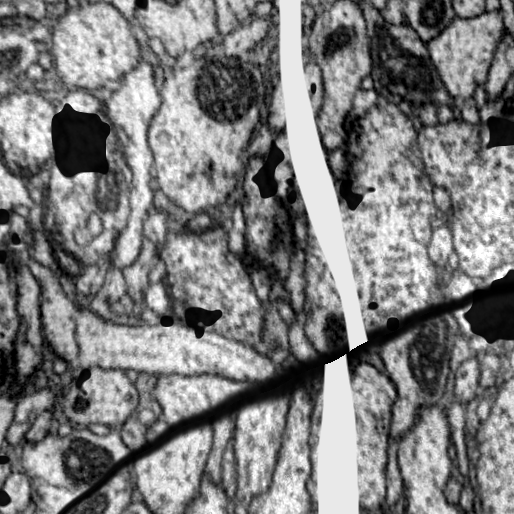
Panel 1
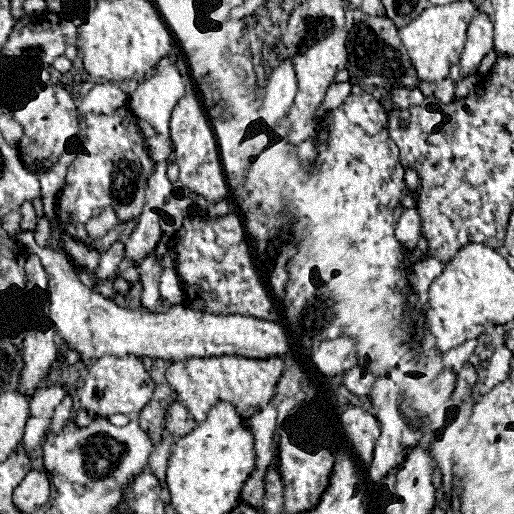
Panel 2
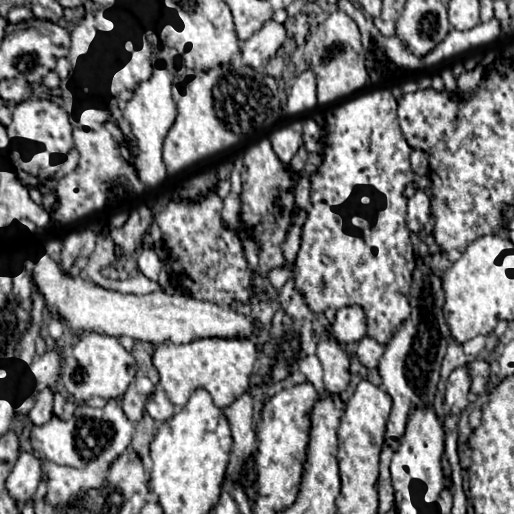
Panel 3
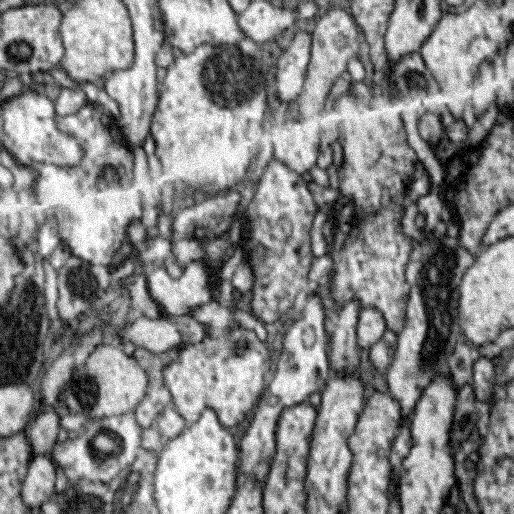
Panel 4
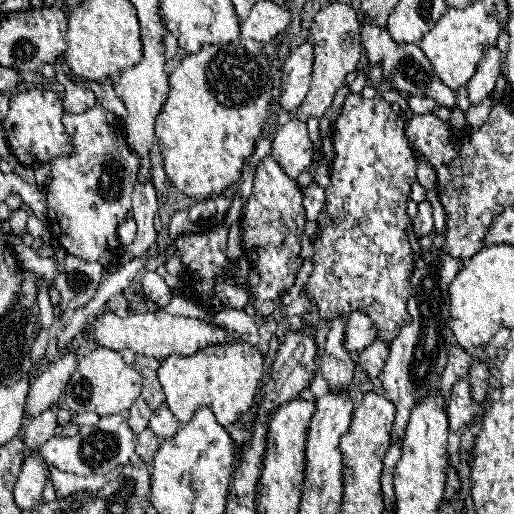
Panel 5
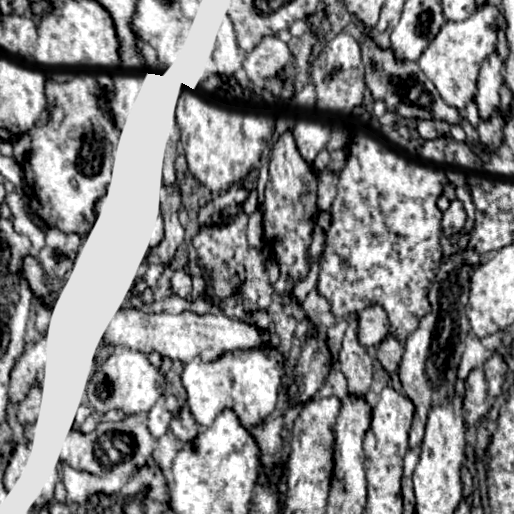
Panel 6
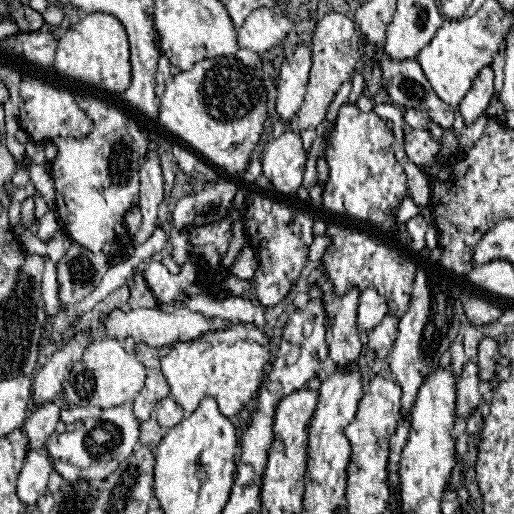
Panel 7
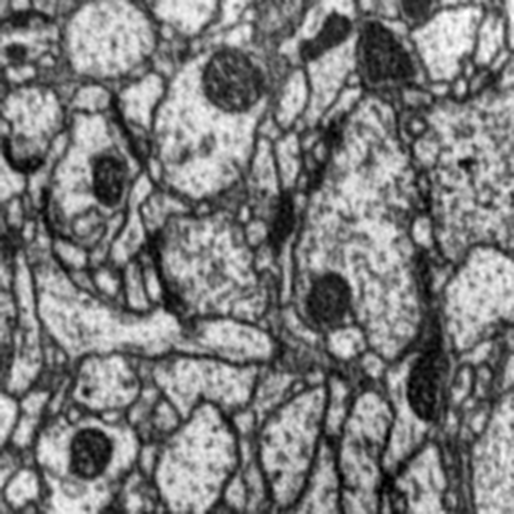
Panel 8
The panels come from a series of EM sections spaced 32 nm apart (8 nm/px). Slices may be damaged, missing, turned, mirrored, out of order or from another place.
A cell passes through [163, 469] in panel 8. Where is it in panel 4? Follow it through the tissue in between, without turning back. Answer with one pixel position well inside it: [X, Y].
[195, 481]

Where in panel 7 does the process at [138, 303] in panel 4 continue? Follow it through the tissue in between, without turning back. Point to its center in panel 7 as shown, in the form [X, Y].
[141, 296]

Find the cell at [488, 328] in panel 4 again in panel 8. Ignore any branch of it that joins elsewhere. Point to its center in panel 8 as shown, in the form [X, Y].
[488, 290]

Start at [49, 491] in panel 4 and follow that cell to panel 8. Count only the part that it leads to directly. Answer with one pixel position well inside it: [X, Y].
[25, 488]

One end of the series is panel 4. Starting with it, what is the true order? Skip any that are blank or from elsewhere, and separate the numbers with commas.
4, 7, 5, 6, 3, 1, 2, 8

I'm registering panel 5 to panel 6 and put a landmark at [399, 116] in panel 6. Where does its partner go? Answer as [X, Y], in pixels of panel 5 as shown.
[392, 88]

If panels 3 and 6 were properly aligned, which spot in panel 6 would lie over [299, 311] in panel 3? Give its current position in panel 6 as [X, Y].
[321, 320]

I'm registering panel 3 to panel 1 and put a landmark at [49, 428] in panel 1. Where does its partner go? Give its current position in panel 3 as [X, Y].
[54, 405]

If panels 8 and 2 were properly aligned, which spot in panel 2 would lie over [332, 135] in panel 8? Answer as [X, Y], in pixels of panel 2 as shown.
[321, 132]

